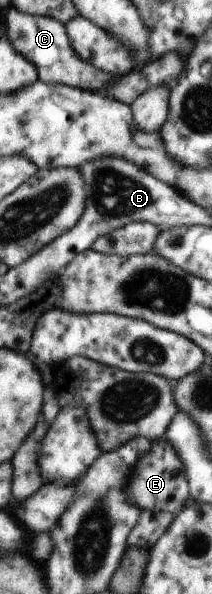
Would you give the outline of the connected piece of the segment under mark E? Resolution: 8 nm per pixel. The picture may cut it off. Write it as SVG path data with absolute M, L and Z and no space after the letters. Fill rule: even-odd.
M164 437L153 441L153 448L139 458L133 474L127 484L129 502L135 504L140 511L171 512L178 514L185 508L185 502L190 498L189 484L185 478L185 468L177 452Z

